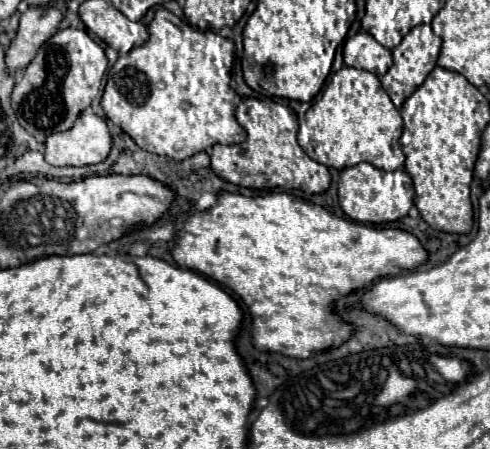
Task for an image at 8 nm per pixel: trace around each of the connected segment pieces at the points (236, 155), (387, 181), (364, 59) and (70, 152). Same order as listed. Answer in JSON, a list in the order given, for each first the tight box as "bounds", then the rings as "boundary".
[{"bounds":[211,99,331,193],"boundary":[[[243,99],[235,109],[237,121],[247,129],[247,139],[239,145],[213,145],[211,151],[211,169],[229,183],[239,187],[269,191],[269,189],[287,189],[303,193],[323,193],[329,187],[331,175],[329,169],[307,153],[297,143],[297,115],[287,107],[272,99]]]},{"bounds":[339,163,415,225],"boundary":[[[359,163],[355,167],[347,167],[341,171],[339,205],[345,211],[345,215],[351,217],[353,221],[371,223],[371,225],[397,221],[409,213],[409,209],[413,207],[413,199],[415,199],[413,181],[403,169],[387,173],[387,171],[379,171],[369,163]]]},{"bounds":[343,33,393,77],"boundary":[[[357,33],[347,38],[343,47],[343,57],[345,65],[371,71],[377,77],[385,75],[387,69],[393,65],[391,51],[379,45],[369,33]]]},{"bounds":[45,109,111,167],"boundary":[[[87,109],[77,117],[77,121],[75,121],[75,125],[71,129],[49,135],[47,141],[45,141],[45,147],[47,147],[45,159],[51,165],[57,165],[57,167],[95,165],[95,163],[101,163],[101,161],[107,159],[107,155],[111,151],[111,135],[109,135],[107,123],[101,117],[97,117],[93,111]]]}]

